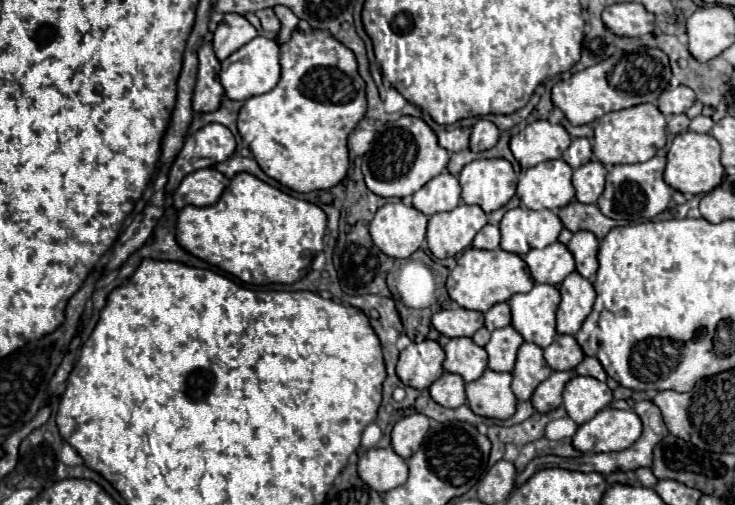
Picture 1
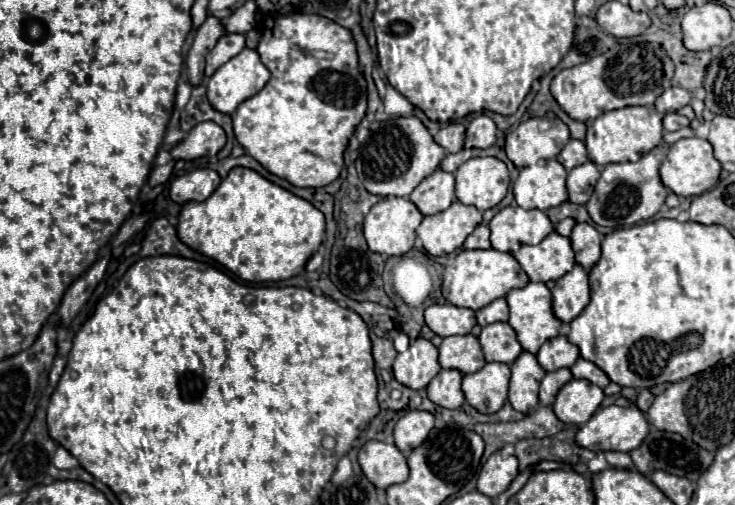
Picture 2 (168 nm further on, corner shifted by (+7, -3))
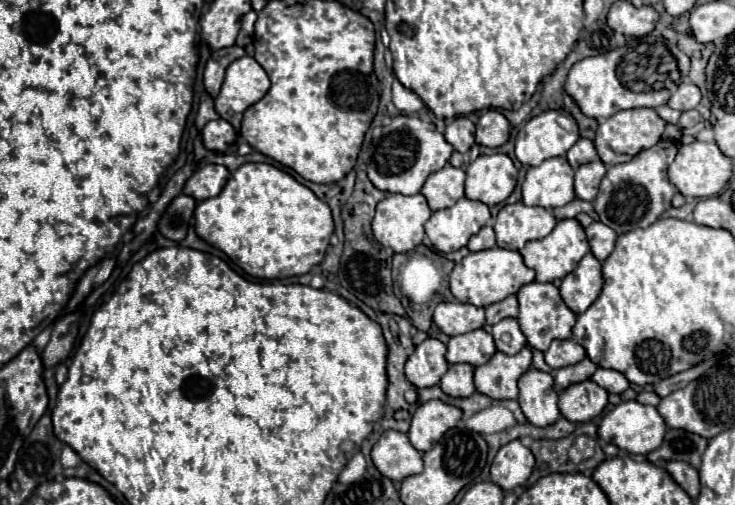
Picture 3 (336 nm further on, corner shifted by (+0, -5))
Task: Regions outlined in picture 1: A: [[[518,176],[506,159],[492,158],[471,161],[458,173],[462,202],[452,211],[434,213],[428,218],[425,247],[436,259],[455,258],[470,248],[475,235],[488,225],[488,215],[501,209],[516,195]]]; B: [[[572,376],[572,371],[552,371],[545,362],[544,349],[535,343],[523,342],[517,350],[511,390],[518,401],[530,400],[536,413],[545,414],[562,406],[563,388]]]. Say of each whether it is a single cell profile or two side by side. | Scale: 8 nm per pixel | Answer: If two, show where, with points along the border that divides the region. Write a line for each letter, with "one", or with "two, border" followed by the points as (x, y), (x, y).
A: two, border (462, 202), (476, 204), (487, 215)
B: two, border (552, 371), (530, 394), (530, 399)

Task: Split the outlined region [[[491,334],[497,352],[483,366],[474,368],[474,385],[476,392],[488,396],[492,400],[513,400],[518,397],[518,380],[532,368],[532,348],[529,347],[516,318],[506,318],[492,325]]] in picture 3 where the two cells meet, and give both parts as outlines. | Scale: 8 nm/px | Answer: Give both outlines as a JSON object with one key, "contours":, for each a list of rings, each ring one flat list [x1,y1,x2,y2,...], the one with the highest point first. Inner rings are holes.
{"contours":[[[506,318,492,325,491,334,498,352,515,355,528,345,516,318]],[[525,345,515,355,495,352,483,366,474,368,476,392,492,400,513,400,518,397,518,380,532,368,532,348]]]}

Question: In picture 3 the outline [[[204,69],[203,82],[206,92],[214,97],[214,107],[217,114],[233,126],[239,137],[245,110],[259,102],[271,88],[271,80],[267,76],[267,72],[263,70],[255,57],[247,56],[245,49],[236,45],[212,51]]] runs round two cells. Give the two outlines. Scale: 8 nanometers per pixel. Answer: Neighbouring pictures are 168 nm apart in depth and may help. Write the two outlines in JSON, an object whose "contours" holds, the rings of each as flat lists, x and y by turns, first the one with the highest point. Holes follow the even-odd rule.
{"contours":[[[229,45,227,48,220,48,220,50,212,51,211,57,207,60,205,65,205,72,203,82,206,92,216,97,219,93,225,73,229,64,246,56,245,49,241,46]],[[243,56,229,64,223,85,214,97,215,110,220,118,233,126,239,137,245,110,259,102,269,88,271,80,261,64,255,57]]]}

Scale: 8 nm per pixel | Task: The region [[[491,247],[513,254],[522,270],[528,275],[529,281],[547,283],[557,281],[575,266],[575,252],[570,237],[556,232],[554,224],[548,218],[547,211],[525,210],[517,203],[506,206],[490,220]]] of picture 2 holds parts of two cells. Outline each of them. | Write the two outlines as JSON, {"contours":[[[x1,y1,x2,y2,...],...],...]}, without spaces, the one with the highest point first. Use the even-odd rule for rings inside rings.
{"contours":[[[517,203,499,210,487,226,491,232,491,247,500,252,508,252,513,255,514,252,520,249,520,246,540,244,555,229,554,224,548,218,547,211,525,210,521,206,517,206]],[[555,229,540,244,520,246,520,249,514,252,513,256,525,274,528,275,529,281,532,282,547,283,549,280,557,281,564,274,570,272,577,263,570,237,558,234]]]}

